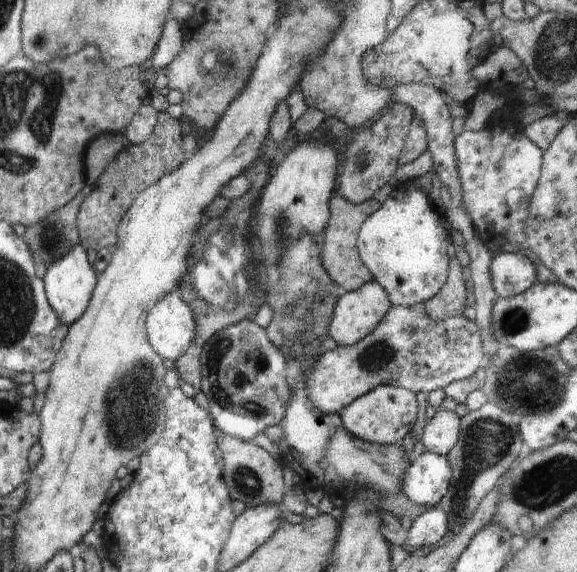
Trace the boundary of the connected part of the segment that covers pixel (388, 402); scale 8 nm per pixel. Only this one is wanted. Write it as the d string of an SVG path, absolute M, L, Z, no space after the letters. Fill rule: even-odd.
M381 385L370 390L368 394L361 395L354 407L346 406L346 411L341 411L343 426L354 437L375 444L398 444L402 446L402 439L410 433L416 415L418 415L418 401L416 394L400 386Z

